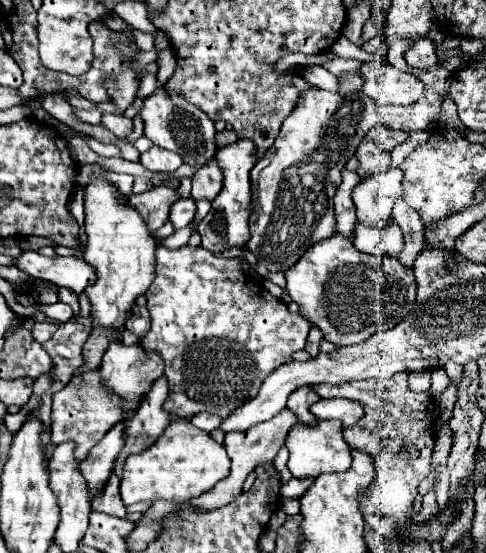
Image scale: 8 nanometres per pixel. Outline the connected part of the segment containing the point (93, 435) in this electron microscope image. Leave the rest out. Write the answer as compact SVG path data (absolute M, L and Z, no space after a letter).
M87 371L79 377L73 377L59 393L53 395L53 425L51 425L51 443L59 445L65 441L75 443L77 461L83 461L89 449L117 423L121 421L121 399L107 393L101 385L99 371Z

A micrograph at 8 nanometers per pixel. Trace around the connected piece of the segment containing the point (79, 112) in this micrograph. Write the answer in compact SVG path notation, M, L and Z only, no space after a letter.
M98 108L92 109L76 109L74 114L80 120L90 123L92 125L101 125L102 112Z

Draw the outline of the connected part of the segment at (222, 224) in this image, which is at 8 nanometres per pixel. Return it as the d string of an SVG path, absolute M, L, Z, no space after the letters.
M235 141L231 145L221 147L217 151L217 161L225 173L225 183L221 193L213 199L211 211L201 219L197 231L201 233L201 247L207 251L219 255L225 249L231 247L243 247L245 241L249 241L249 203L251 203L251 181L249 181L249 171L257 163L257 147L253 141Z

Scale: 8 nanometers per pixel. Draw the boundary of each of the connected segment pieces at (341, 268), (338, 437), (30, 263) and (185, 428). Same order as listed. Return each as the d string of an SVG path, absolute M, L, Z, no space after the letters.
M337 233L313 245L305 253L305 257L301 257L297 265L293 265L293 269L285 271L285 277L287 277L287 293L299 305L301 315L323 333L325 341L331 341L337 347L363 343L369 335L395 327L409 313L409 305L415 303L417 293L413 269L403 267L395 257L379 259L373 255L359 253L353 241Z
M319 421L315 427L297 423L289 431L285 443L289 449L287 467L293 477L317 477L321 473L337 473L351 467L351 447L343 437L343 429L337 429L337 425L329 425L329 421Z
M25 251L17 257L17 267L35 279L51 281L75 295L81 295L95 281L93 267L83 257L43 257L35 251Z
M171 419L169 429L143 453L129 455L123 465L121 499L125 505L137 501L187 501L213 489L221 479L229 475L229 457L225 447L211 439L207 431L197 429L187 419Z

